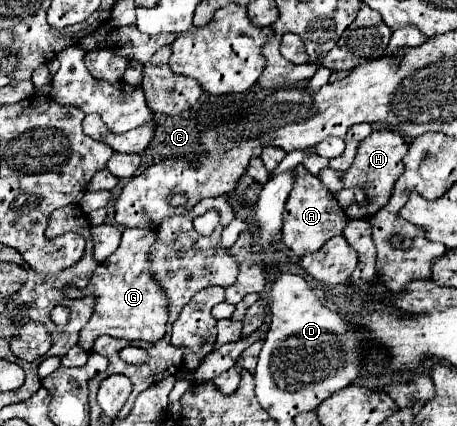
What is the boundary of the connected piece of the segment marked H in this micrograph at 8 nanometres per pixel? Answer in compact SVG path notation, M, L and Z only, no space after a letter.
M378 131L378 133L372 133L370 137L366 137L360 147L358 147L358 153L356 153L356 159L352 163L352 167L346 171L346 173L340 173L340 171L334 171L330 167L322 169L318 173L318 179L326 185L326 189L330 193L338 193L340 189L346 189L346 187L360 187L364 189L366 193L366 203L360 205L360 203L352 203L350 207L346 207L346 215L350 219L368 219L372 215L376 215L380 211L382 205L386 205L390 201L390 195L392 195L392 189L394 189L394 183L396 179L400 177L400 173L404 171L404 165L402 165L402 157L406 155L408 151L408 143L398 135L398 133L392 133L392 131Z

